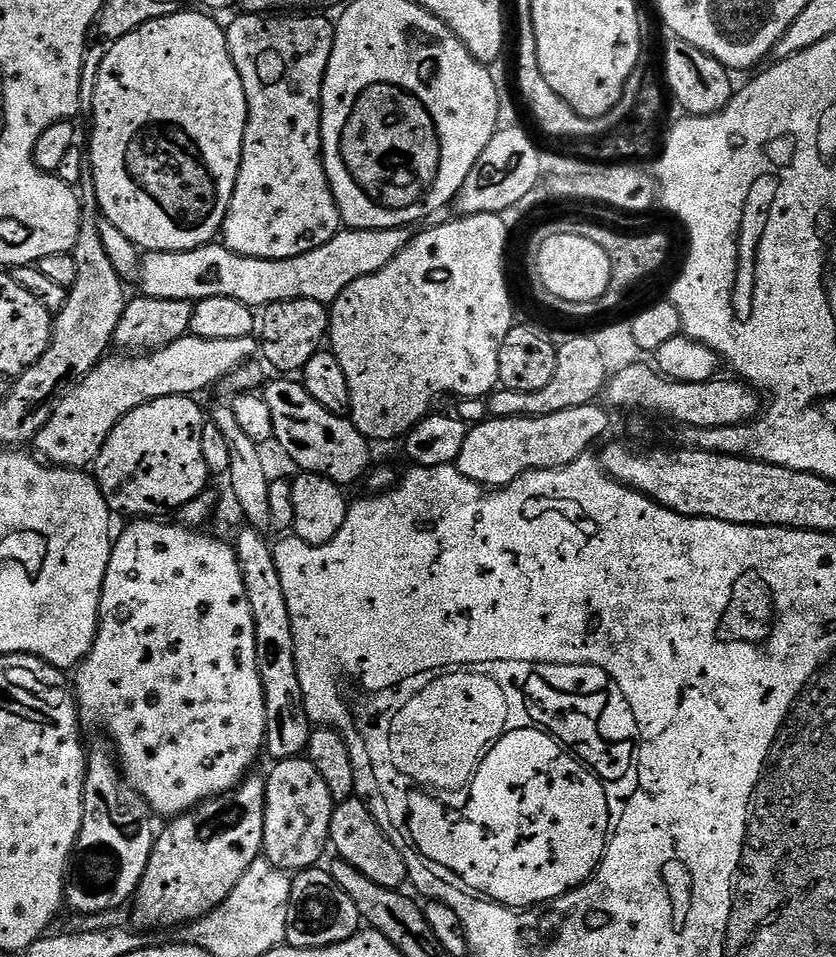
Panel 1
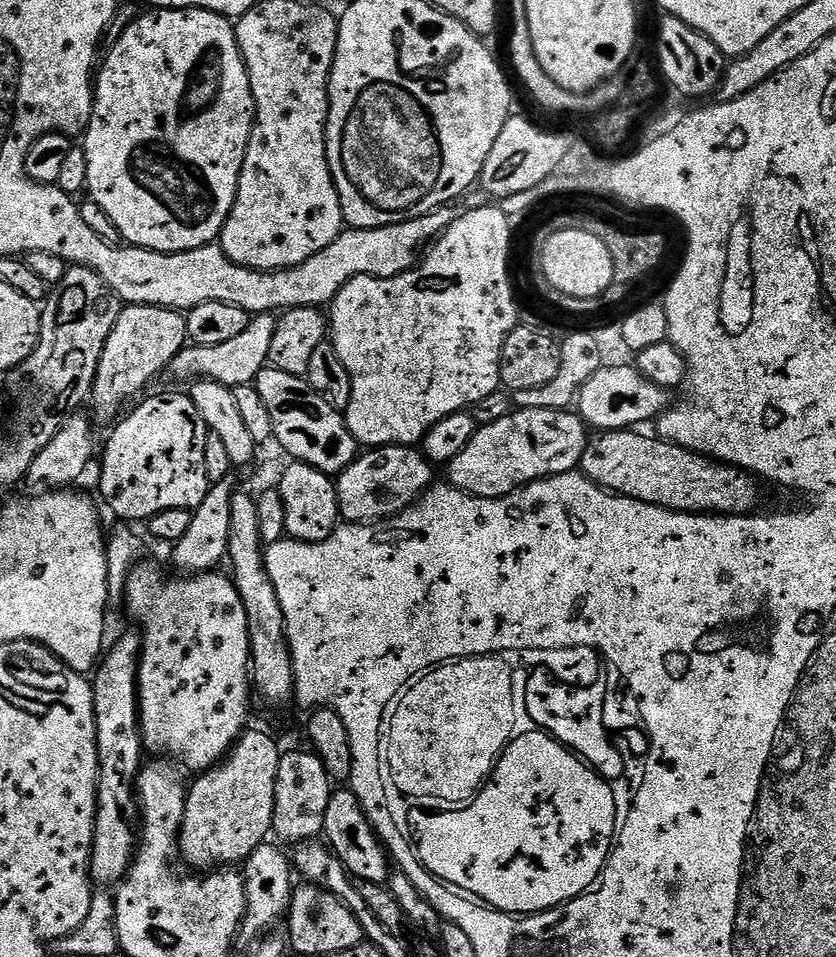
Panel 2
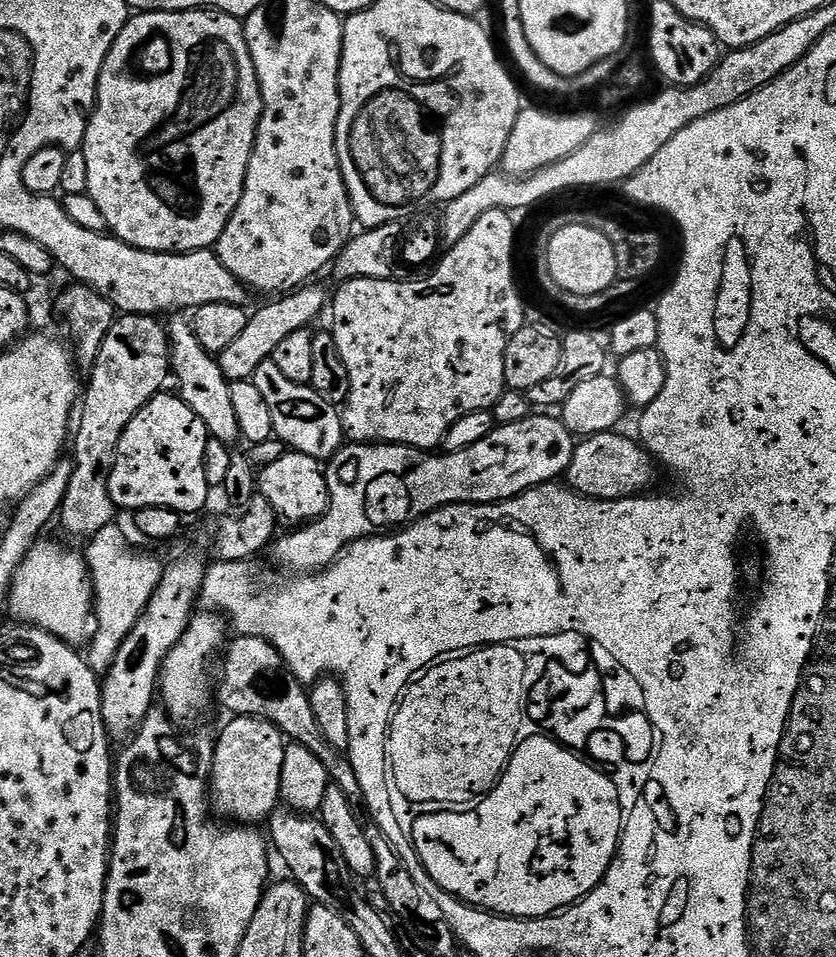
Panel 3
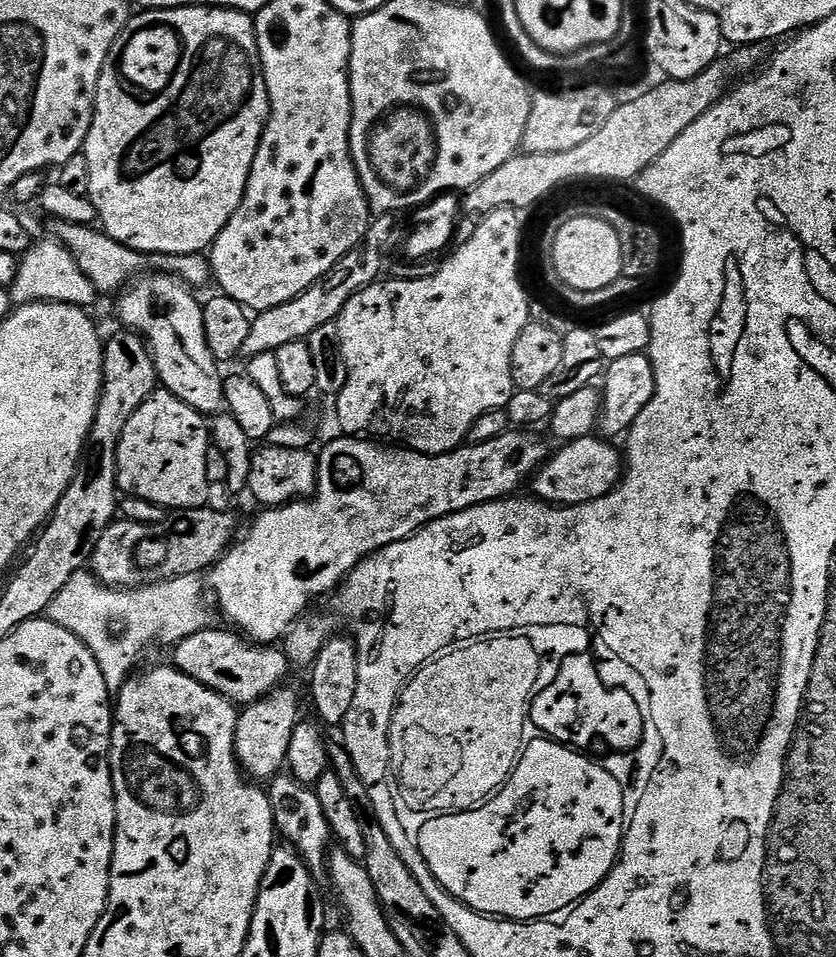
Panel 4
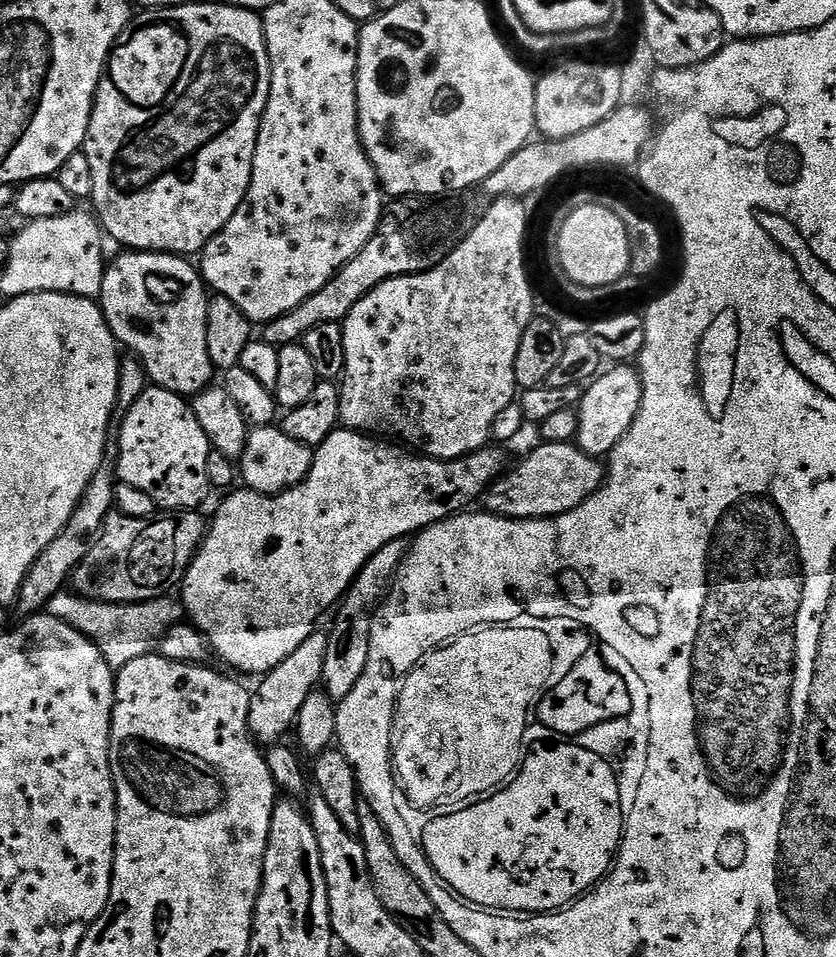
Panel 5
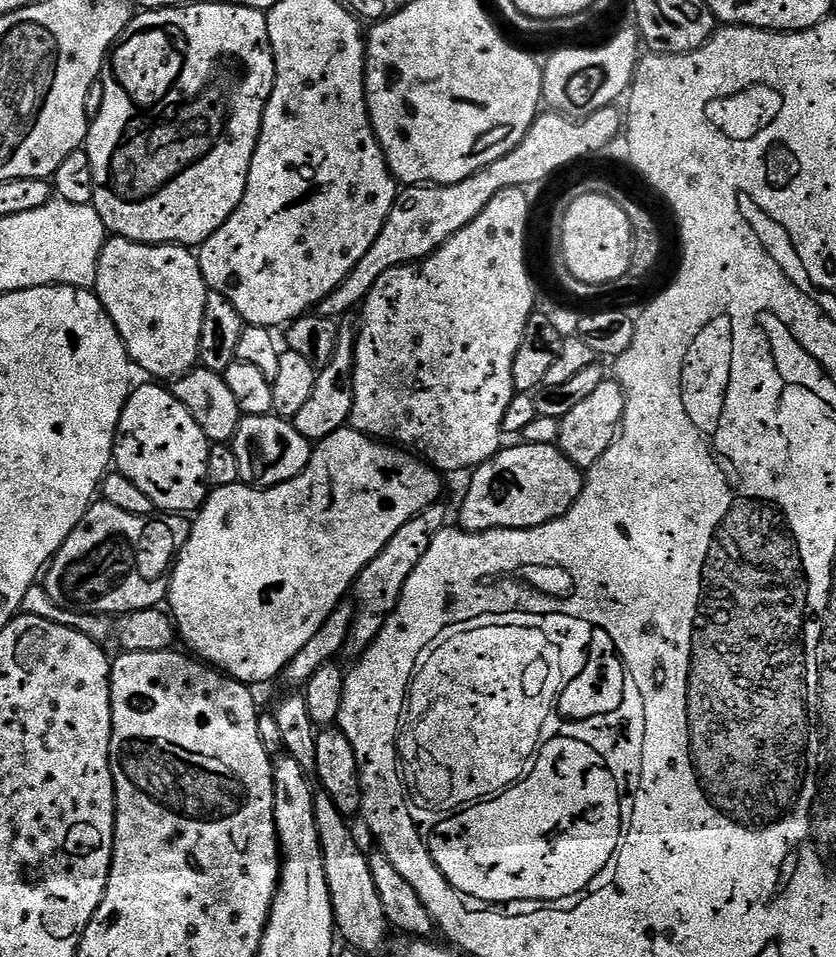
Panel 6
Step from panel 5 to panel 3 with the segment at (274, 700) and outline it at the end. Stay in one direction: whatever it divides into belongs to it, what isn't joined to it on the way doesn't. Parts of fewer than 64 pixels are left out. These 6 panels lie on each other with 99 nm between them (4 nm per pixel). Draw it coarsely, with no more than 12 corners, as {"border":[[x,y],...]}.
{"border":[[232,716],[214,740],[210,808],[252,826],[281,803],[286,737]]}

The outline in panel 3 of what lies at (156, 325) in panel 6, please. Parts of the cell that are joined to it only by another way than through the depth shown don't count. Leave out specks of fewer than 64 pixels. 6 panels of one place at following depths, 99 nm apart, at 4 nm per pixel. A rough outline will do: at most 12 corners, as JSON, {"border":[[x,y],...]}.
{"border":[[187,319],[167,325],[180,399],[211,439],[241,439],[230,382]]}

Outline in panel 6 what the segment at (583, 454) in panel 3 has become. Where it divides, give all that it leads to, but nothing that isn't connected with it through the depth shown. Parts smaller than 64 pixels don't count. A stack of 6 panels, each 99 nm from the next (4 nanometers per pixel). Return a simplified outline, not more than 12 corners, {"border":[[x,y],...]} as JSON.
{"border":[[556,444],[501,447],[471,473],[459,527],[537,528],[585,473]]}

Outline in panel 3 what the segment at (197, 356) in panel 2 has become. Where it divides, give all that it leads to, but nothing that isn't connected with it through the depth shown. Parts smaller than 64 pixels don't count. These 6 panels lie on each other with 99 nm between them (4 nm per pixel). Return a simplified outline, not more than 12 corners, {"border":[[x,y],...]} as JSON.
{"border":[[309,282],[249,315],[218,354],[229,382],[251,380],[294,330],[330,304]]}

